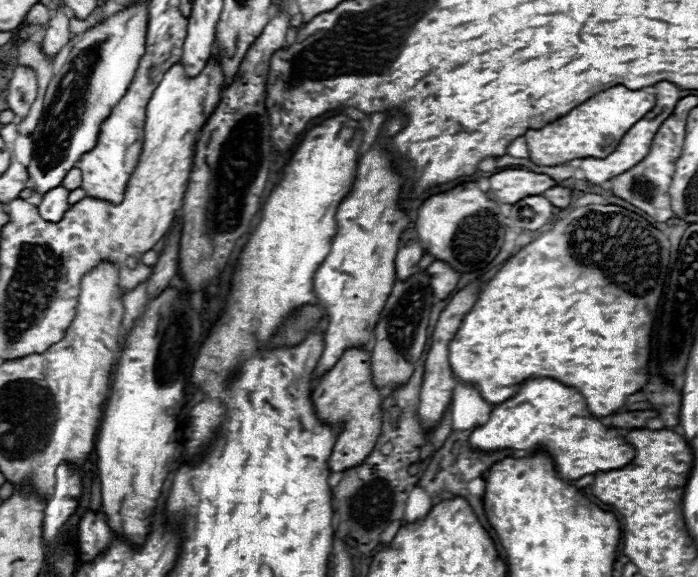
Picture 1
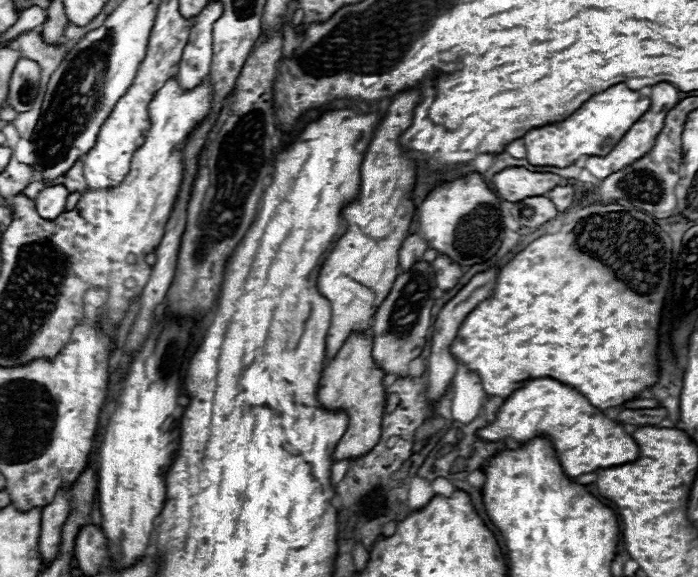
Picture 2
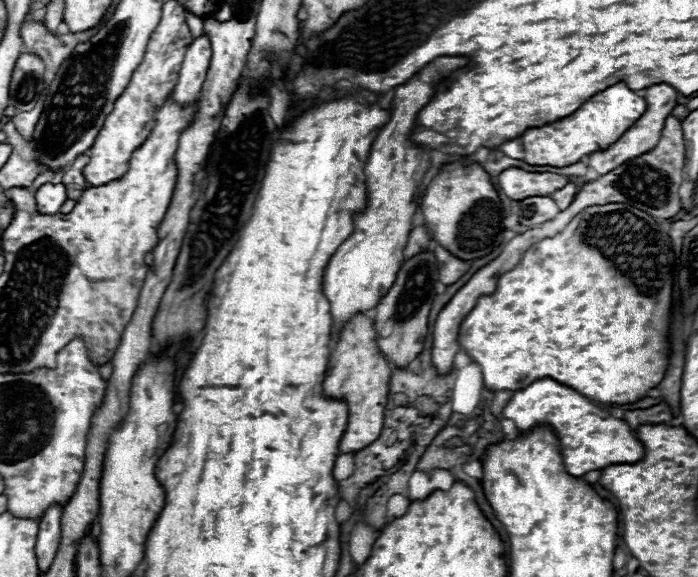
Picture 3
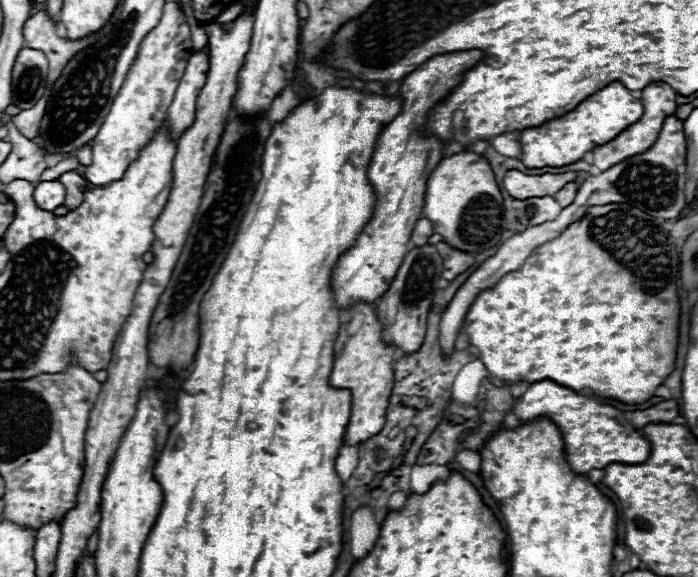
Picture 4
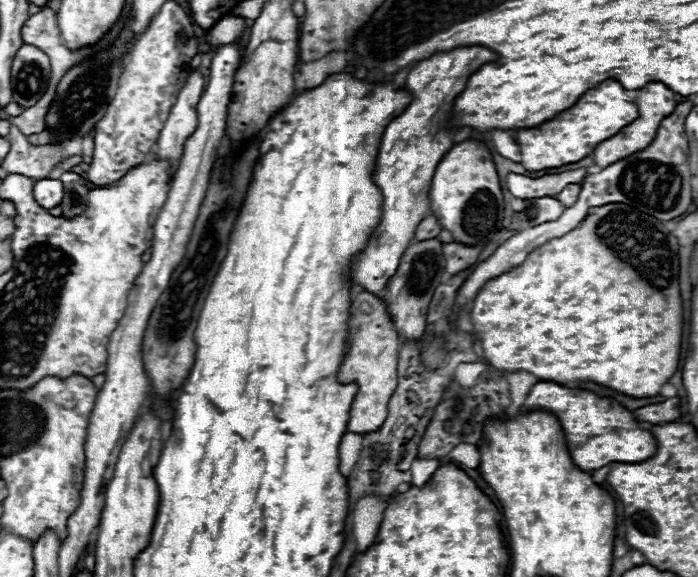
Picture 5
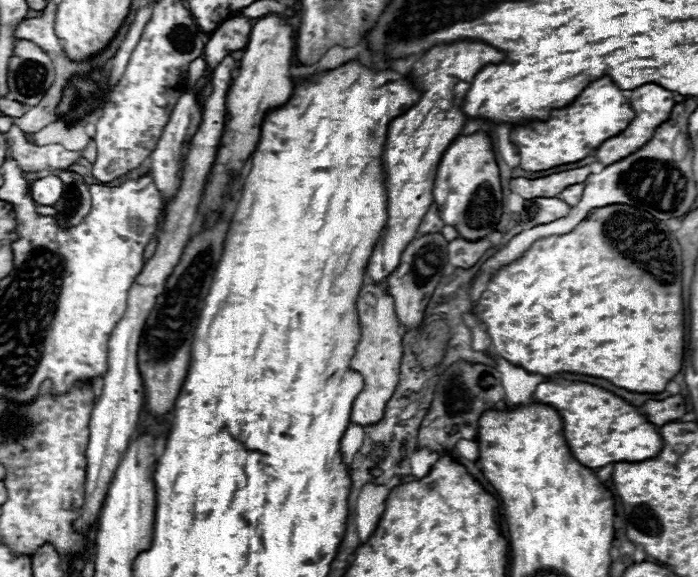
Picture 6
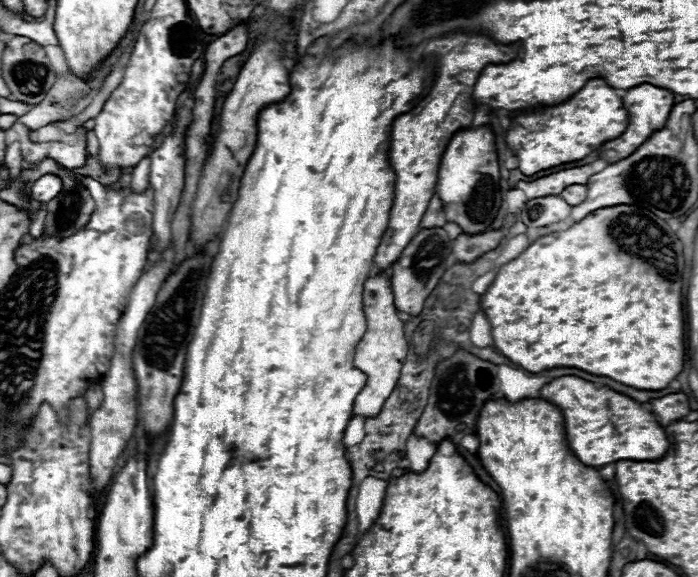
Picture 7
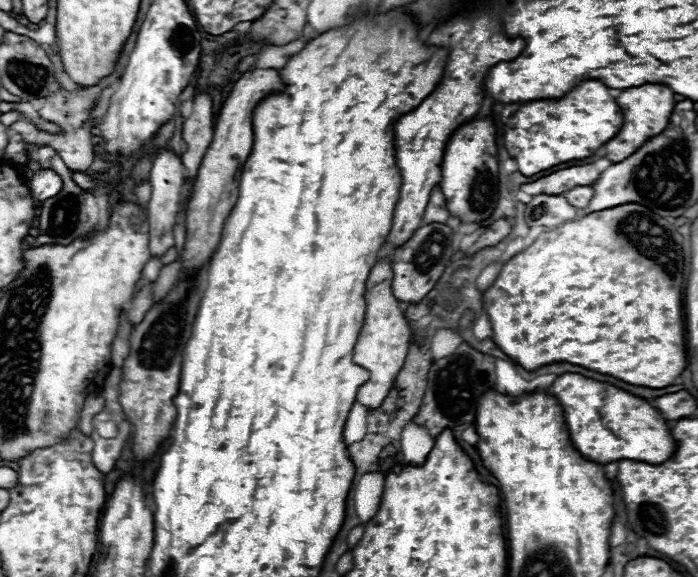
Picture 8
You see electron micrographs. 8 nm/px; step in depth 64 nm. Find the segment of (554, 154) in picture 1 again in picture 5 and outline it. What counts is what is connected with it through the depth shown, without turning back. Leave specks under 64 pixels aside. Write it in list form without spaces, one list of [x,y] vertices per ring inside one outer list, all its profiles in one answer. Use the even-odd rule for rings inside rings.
[[[606,80],[604,84],[588,90],[572,108],[556,114],[552,120],[542,122],[534,128],[522,128],[516,132],[516,142],[520,146],[522,160],[520,164],[526,170],[544,170],[558,168],[562,164],[578,162],[586,158],[600,140],[608,140],[608,136],[616,136],[624,124],[630,124],[640,116],[636,102],[626,96],[626,90],[616,80]]]

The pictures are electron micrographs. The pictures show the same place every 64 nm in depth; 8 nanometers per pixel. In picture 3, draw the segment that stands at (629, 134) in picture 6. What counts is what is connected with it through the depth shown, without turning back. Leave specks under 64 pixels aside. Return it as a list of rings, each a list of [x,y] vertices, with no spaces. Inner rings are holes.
[[[654,84],[654,86],[650,86],[650,88],[648,88],[648,94],[646,94],[648,108],[646,108],[646,112],[642,114],[642,118],[638,118],[638,122],[636,122],[634,126],[630,126],[630,128],[624,132],[624,136],[622,136],[616,144],[612,144],[608,150],[590,154],[588,168],[596,170],[596,172],[602,176],[602,174],[612,172],[612,170],[618,168],[620,164],[624,164],[624,162],[628,162],[628,160],[632,160],[632,158],[638,158],[638,156],[646,154],[648,150],[652,150],[652,148],[658,144],[658,140],[660,140],[660,132],[662,132],[662,128],[664,128],[664,120],[666,120],[668,114],[678,106],[676,94],[678,94],[678,92],[676,92],[670,84]]]

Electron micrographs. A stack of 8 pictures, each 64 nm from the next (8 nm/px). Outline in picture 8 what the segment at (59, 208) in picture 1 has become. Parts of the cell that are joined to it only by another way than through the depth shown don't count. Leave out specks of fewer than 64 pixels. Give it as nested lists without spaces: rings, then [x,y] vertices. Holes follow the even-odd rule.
[[[38,162],[28,164],[28,168],[34,170],[34,176],[30,180],[30,192],[34,196],[34,200],[48,200],[52,196],[56,196],[62,190],[62,178],[52,172],[52,170],[40,170]]]

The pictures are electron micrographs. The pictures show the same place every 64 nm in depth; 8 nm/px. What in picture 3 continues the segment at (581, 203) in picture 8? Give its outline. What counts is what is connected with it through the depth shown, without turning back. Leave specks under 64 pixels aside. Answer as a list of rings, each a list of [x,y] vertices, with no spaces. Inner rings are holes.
[[[566,184],[564,188],[560,188],[560,190],[556,190],[556,192],[552,192],[550,194],[550,198],[558,204],[558,208],[560,210],[564,210],[564,208],[568,208],[570,204],[572,204],[572,200],[574,200],[574,196],[576,196],[576,184]]]

